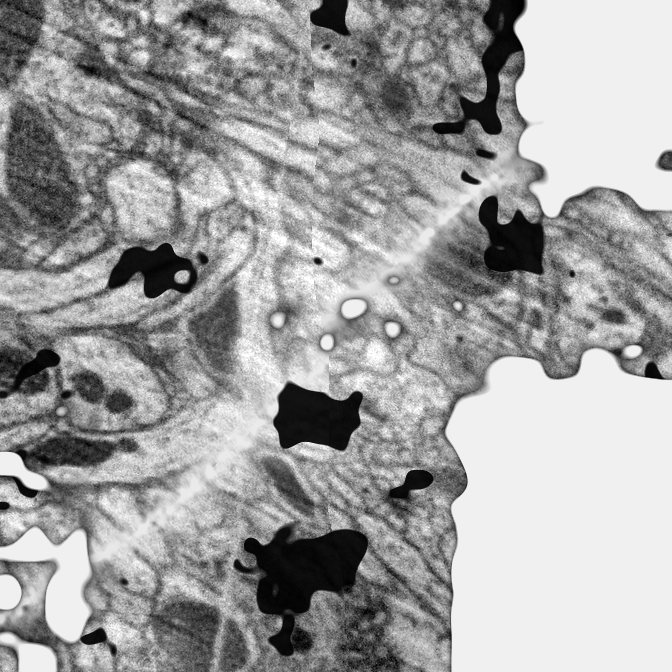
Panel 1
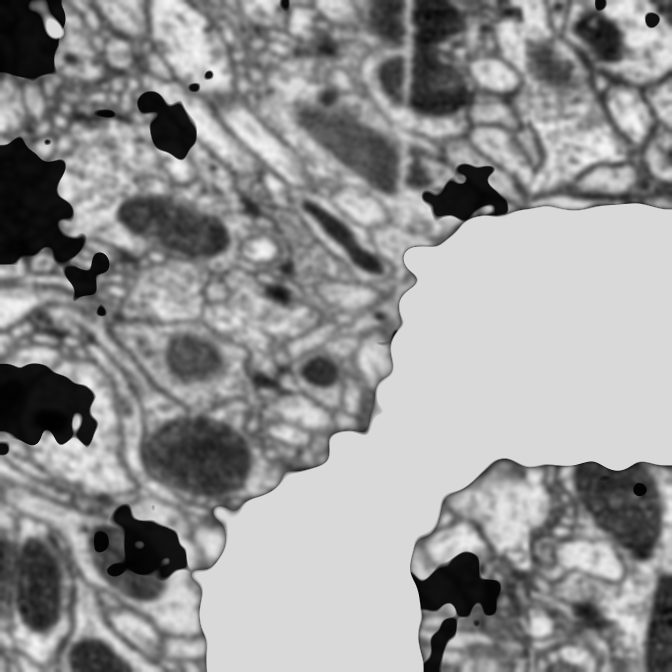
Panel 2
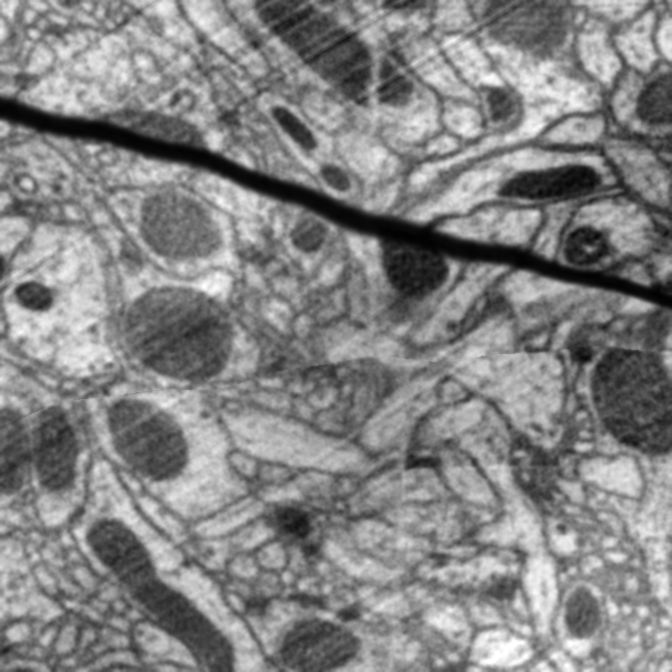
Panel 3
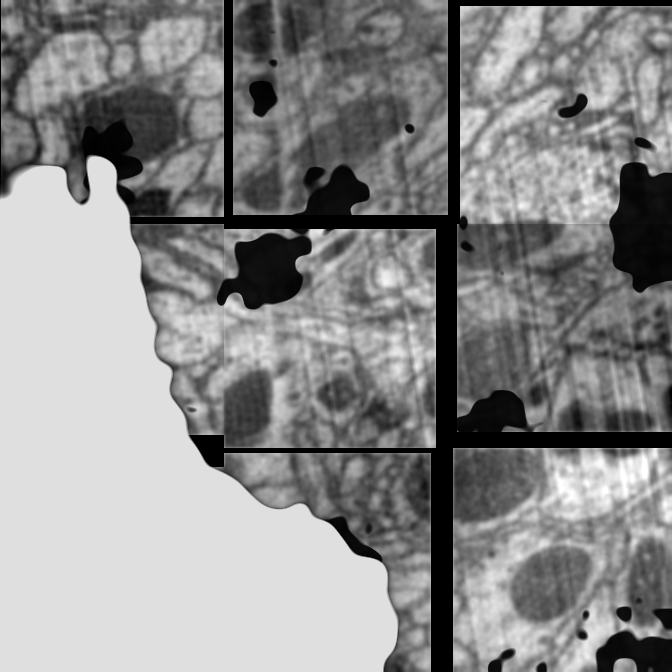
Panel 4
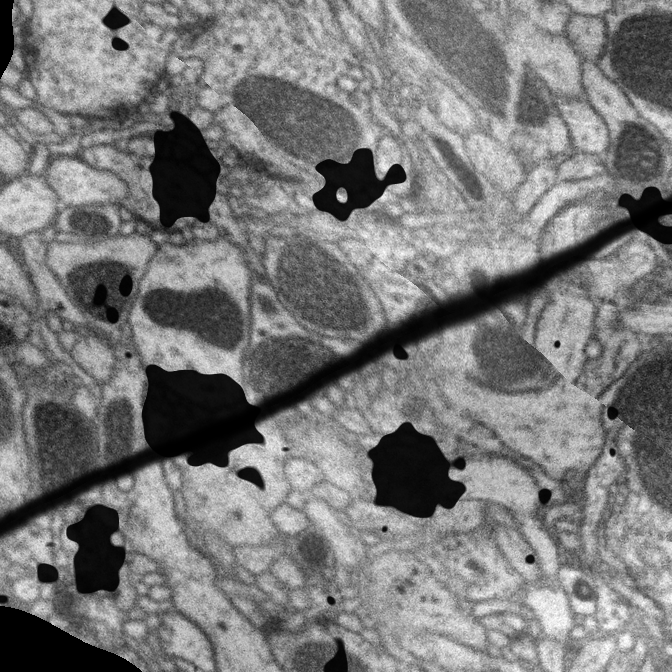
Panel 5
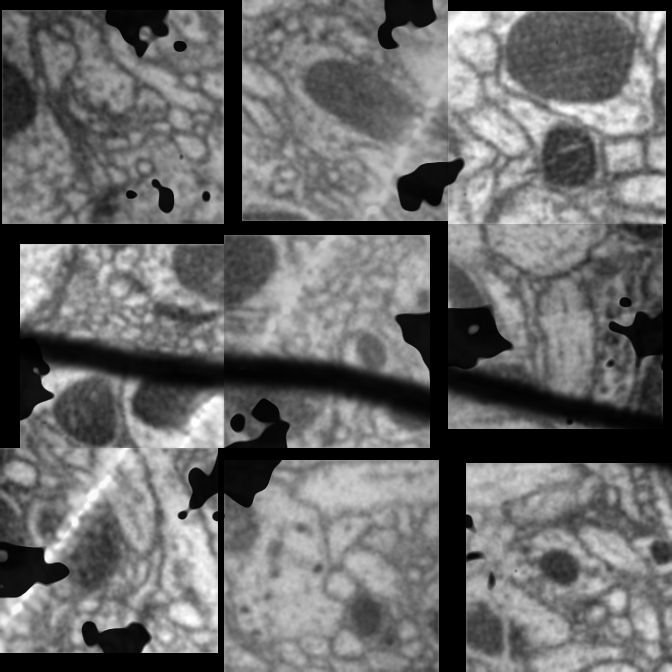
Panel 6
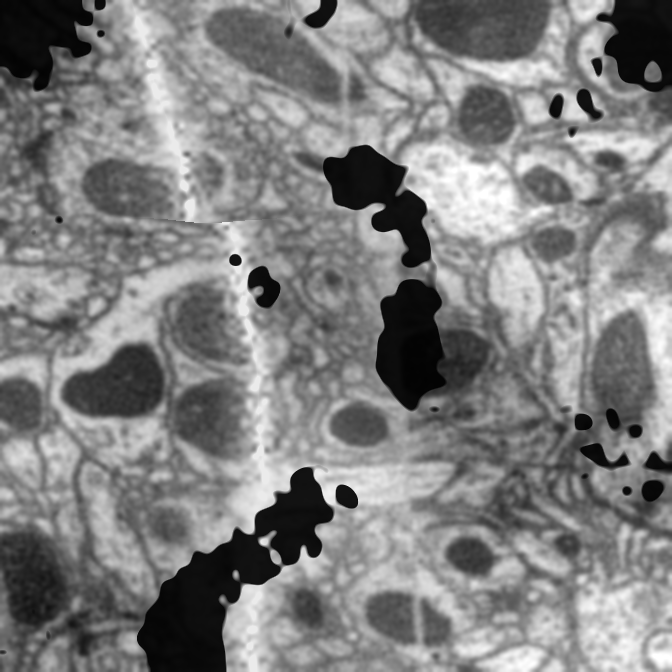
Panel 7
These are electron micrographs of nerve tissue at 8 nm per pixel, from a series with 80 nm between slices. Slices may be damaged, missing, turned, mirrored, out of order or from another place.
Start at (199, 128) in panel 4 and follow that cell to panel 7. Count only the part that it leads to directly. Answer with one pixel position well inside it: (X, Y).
(396, 5)

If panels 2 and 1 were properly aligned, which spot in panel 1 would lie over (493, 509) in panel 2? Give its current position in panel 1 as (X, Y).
(167, 224)

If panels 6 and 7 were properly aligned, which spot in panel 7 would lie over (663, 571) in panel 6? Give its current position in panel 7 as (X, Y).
(575, 563)

